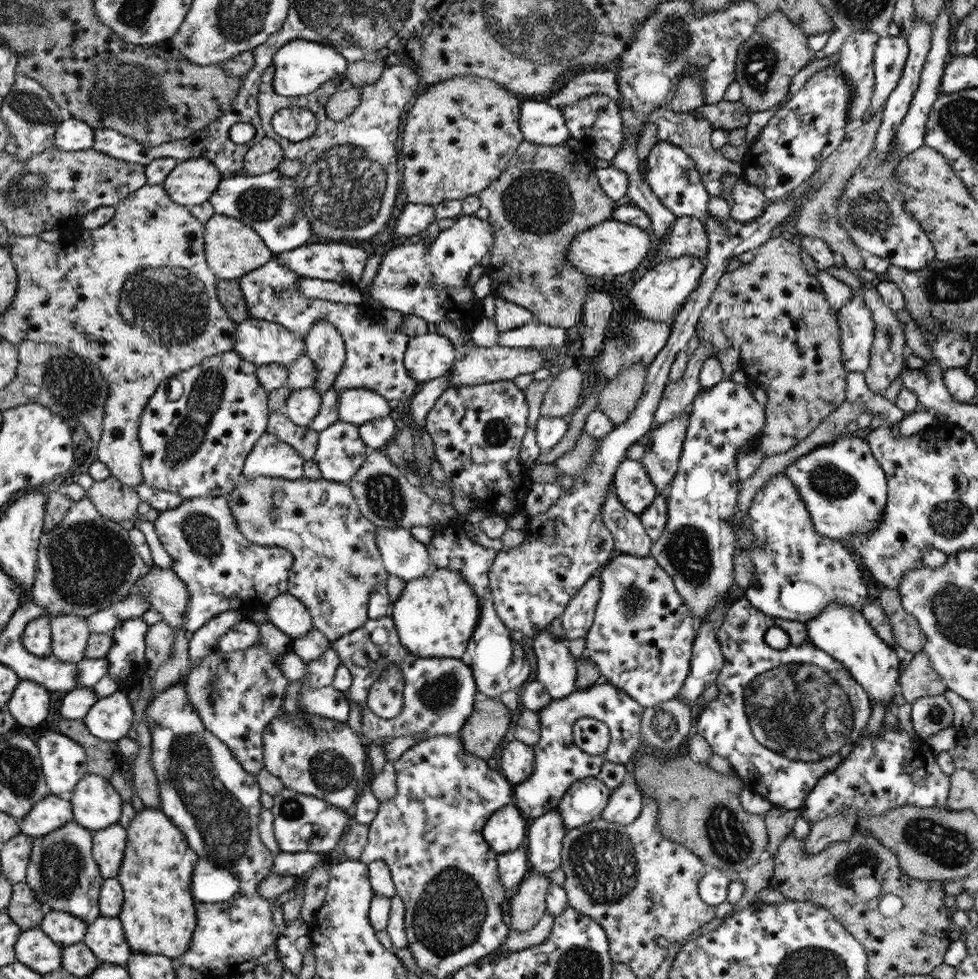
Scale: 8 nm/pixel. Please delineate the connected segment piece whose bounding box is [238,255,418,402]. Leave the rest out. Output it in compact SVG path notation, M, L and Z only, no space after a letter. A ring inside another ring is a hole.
M276 255L260 269L240 277L238 284L248 307L249 317L278 323L302 338L318 321L326 320L333 323L345 340L346 355L345 364L338 373L333 388L372 389L387 401L404 402L412 398L418 386L417 380L410 376L403 363L410 337L403 331L386 330L383 311L373 308L370 304L343 304L308 298L300 294L298 291L300 278L297 271L290 269Z

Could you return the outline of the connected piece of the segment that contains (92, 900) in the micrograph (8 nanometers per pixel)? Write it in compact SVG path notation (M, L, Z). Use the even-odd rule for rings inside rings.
M72 820L52 833L33 839L28 876L24 881L33 887L37 899L46 909L72 914L88 924L99 918L99 897L104 878L98 872L98 863L94 862L92 831Z

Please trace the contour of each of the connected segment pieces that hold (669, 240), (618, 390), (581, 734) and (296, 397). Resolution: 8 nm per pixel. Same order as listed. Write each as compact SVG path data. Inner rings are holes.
M677 217L668 234L664 234L664 240L660 240L652 265L683 256L705 260L708 243L705 225L698 218Z
M644 362L622 368L618 376L607 381L600 390L596 408L604 411L612 423L624 423L642 396L647 374Z
M580 718L572 726L572 739L582 751L600 756L611 742L611 733L608 726L596 718Z
M310 387L292 391L290 397L286 399L283 412L297 426L307 426L318 415L320 405L322 405L321 394Z

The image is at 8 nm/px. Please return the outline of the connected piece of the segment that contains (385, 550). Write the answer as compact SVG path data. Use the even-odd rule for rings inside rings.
M378 527L376 542L389 575L411 581L429 574L435 567L427 545L418 542L410 529Z

